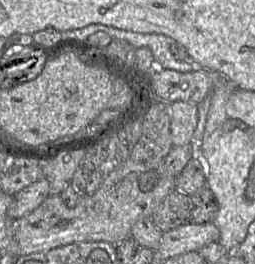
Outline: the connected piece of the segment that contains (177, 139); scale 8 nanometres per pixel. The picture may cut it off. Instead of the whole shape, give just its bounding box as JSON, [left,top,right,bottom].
[170,101,198,146]

